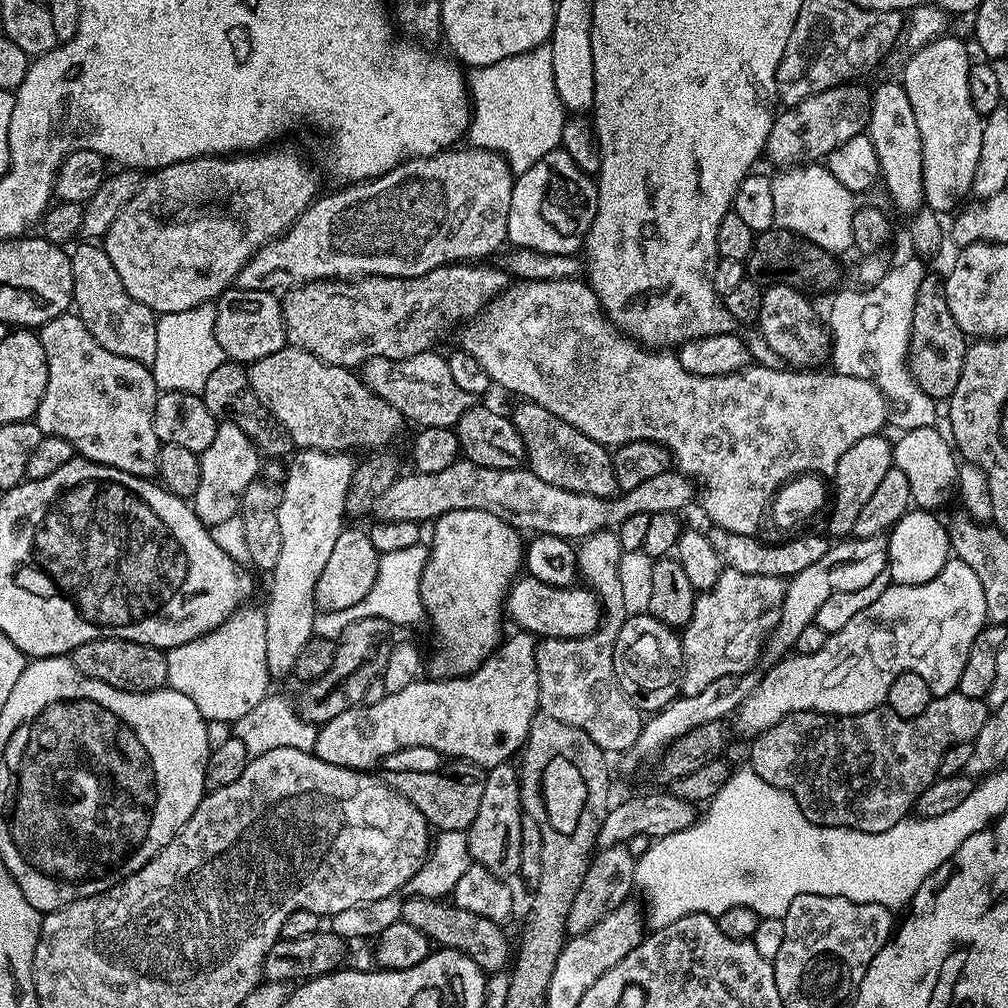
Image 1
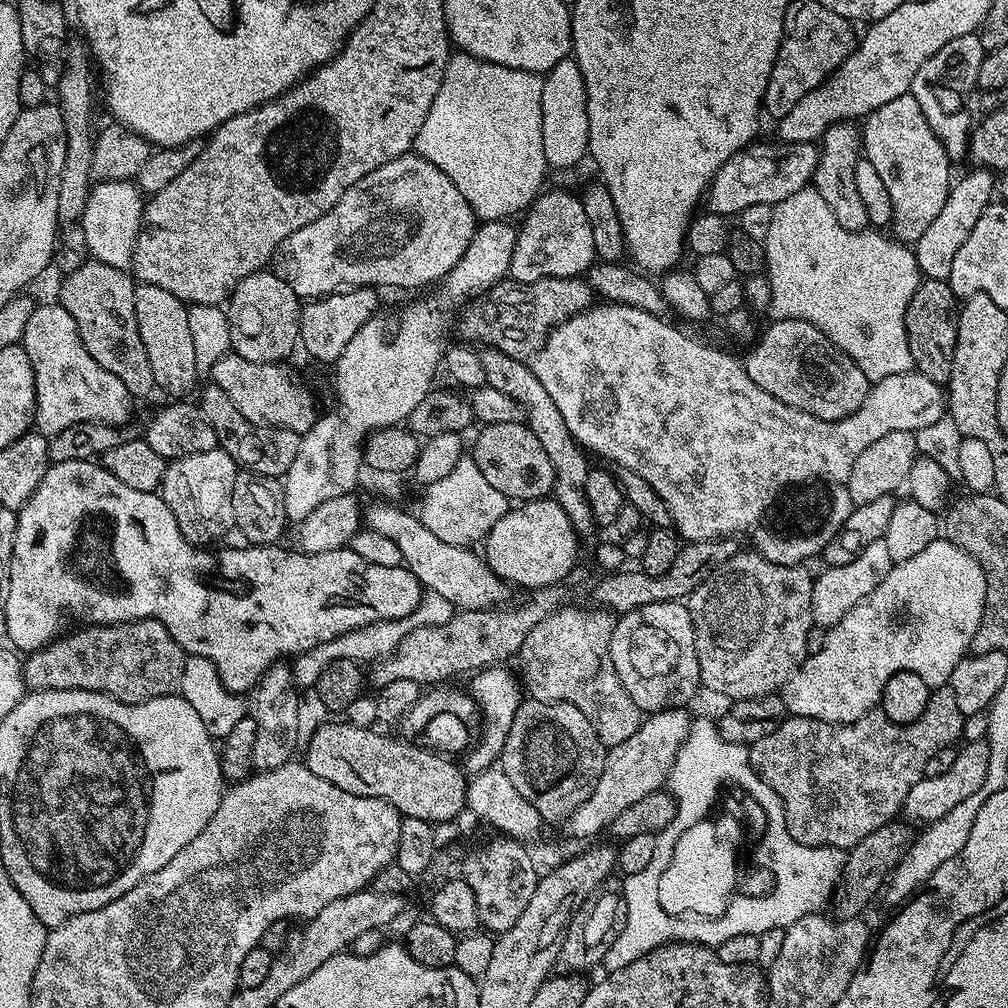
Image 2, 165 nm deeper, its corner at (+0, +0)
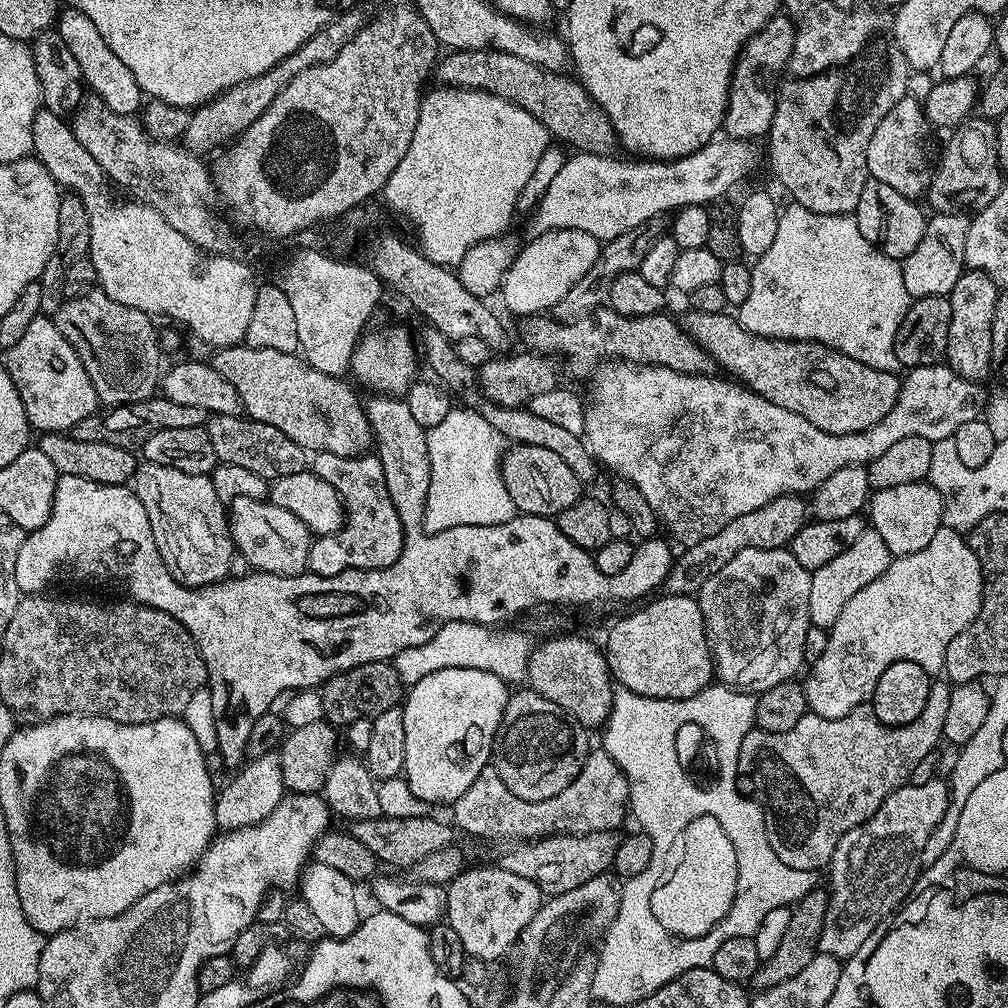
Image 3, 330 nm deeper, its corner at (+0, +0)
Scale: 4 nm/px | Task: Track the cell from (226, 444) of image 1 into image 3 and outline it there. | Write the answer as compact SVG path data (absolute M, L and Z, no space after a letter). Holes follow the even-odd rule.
M140 462L136 465L134 491L142 506L146 506L146 518L150 518L154 546L158 546L158 554L168 568L168 573L179 584L185 588L204 588L207 584L217 584L233 571L234 545L232 537L228 535L226 506L218 498L218 494L214 494L211 475L182 474L182 470L174 470L170 466Z

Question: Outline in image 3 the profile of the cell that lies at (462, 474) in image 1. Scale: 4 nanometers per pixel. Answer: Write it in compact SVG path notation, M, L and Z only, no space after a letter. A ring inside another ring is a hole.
M236 498L227 509L228 535L235 551L248 563L249 569L279 576L299 576L308 567L310 531L289 510L269 503L267 499Z

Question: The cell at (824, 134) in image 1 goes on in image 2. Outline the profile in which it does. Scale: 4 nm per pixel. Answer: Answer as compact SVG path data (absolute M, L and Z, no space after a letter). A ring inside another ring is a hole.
M749 143L741 147L739 152L716 170L706 193L707 211L716 212L725 218L739 217L746 206L775 206L790 194L798 194L798 190L809 187L813 173L818 166L820 149L815 143L808 144L755 144Z

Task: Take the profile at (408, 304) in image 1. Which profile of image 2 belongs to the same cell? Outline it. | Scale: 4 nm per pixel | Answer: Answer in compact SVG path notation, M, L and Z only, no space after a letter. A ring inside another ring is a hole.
M578 276L566 278L542 278L533 284L517 284L515 282L501 282L482 296L477 296L464 305L454 324L454 332L461 336L461 341L472 346L487 346L502 350L502 354L510 354L510 358L527 361L548 340L548 336L562 322L566 322L574 314L585 312L594 303L594 293L587 279Z

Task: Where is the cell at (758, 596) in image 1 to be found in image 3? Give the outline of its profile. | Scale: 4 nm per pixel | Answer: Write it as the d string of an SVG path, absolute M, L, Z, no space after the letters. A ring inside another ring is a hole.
M787 547L775 548L774 550L742 550L742 554L734 554L734 558L730 558L730 562L726 562L726 566L722 566L722 570L718 570L718 574L714 574L710 578L706 578L704 585L700 587L698 599L700 601L700 609L702 610L702 618L704 619L704 629L706 630L706 638L708 645L712 651L712 663L714 665L715 675L718 677L719 683L727 684L730 688L736 688L740 692L751 692L759 694L770 690L770 686L778 686L778 682L786 682L793 679L797 675L799 668L805 667L804 655L802 654L802 646L806 646L806 630L809 628L808 619L810 618L810 578L811 572L807 572L805 568L799 564L798 558L794 558L794 554Z

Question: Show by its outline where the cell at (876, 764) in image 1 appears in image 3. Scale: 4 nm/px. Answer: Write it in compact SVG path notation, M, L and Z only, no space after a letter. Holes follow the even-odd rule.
M933 683L922 714L918 714L918 718L906 726L886 726L878 722L871 703L867 703L859 704L842 718L822 718L809 714L792 729L782 730L782 734L770 734L753 727L746 738L742 738L742 746L738 750L738 787L763 808L766 838L778 862L786 862L786 866L794 870L806 870L813 874L819 873L819 868L820 871L827 869L840 839L854 830L854 826L871 818L878 806L882 806L882 802L894 794L894 790L911 781L914 766L918 766L926 754L936 752L944 740L946 713L952 693L952 688L944 684Z

